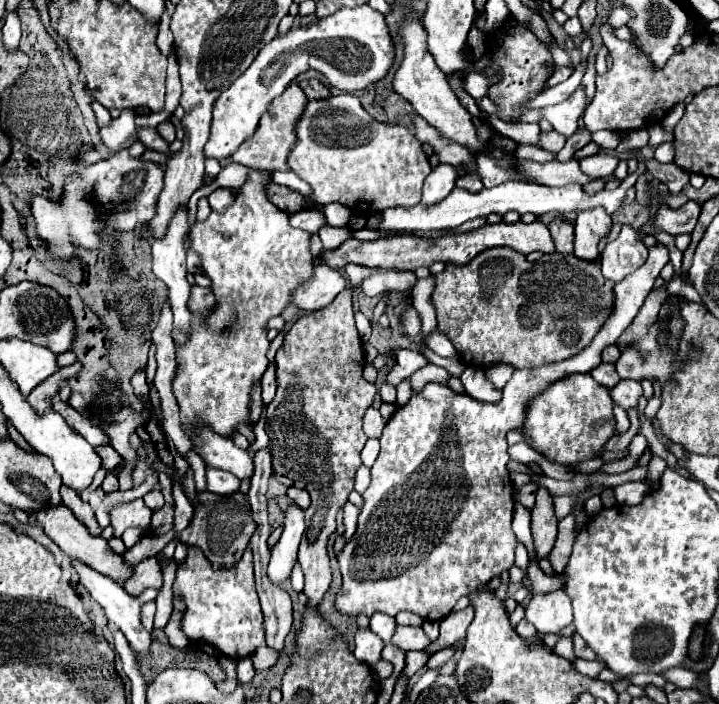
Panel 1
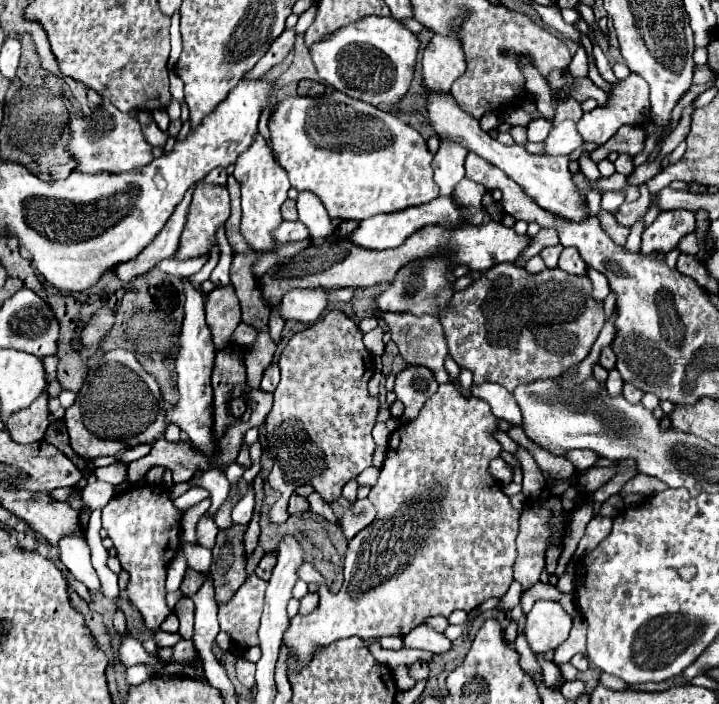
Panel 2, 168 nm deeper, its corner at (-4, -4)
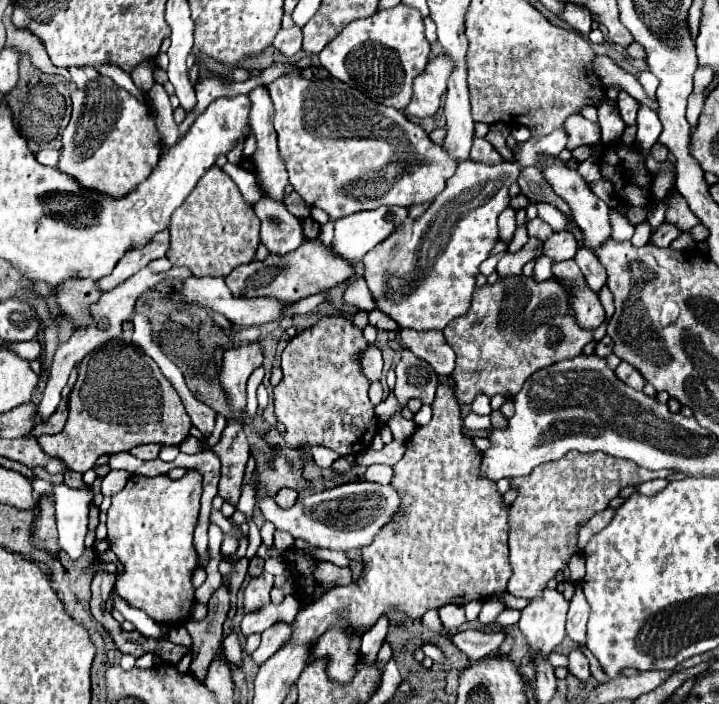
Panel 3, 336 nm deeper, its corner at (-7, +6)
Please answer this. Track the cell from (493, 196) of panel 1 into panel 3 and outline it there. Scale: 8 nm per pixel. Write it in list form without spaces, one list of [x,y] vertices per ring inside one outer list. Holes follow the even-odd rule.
[[[381,206],[377,210],[357,212],[337,220],[331,244],[333,252],[347,260],[361,260],[371,248],[391,236],[407,214],[407,208]]]

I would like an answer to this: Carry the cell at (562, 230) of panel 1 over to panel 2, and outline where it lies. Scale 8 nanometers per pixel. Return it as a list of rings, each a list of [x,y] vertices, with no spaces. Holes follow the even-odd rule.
[[[564,248],[558,266],[560,266],[564,272],[576,274],[576,276],[584,276],[584,274],[586,274],[586,262],[578,256],[578,250],[576,250],[576,248]]]

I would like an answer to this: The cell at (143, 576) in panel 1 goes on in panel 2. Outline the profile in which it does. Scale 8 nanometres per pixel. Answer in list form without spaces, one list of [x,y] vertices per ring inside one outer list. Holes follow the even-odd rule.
[[[182,597],[174,607],[174,613],[179,620],[178,633],[185,640],[193,640],[194,603],[191,598]]]

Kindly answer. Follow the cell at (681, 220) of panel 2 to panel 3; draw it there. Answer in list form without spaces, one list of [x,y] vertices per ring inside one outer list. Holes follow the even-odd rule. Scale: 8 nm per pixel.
[[[663,222],[653,234],[651,234],[651,242],[655,246],[661,246],[661,248],[667,248],[677,236],[681,234],[681,230],[675,226],[675,224],[669,224],[669,222]]]

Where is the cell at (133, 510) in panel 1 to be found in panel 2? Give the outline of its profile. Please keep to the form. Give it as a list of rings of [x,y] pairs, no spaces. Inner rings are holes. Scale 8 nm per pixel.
[[[134,484],[130,488],[126,488],[128,492],[116,494],[102,510],[102,526],[108,532],[110,540],[114,542],[116,548],[116,556],[120,560],[122,570],[126,570],[130,574],[128,580],[128,600],[130,604],[142,614],[146,628],[150,630],[158,630],[160,624],[172,614],[172,610],[166,604],[166,570],[170,560],[174,558],[174,554],[180,548],[180,520],[182,520],[182,510],[178,510],[170,498],[170,492],[166,486],[162,484]]]

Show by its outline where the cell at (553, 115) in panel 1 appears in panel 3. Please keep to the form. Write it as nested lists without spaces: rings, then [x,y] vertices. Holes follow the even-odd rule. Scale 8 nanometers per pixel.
[[[557,128],[551,134],[529,138],[515,152],[515,162],[503,162],[501,166],[485,166],[473,160],[459,162],[447,188],[419,220],[407,218],[393,238],[365,254],[365,282],[377,308],[399,326],[415,330],[443,330],[453,318],[465,314],[475,290],[479,264],[499,240],[497,216],[509,204],[509,186],[517,182],[523,166],[537,162],[537,154],[559,154],[567,140],[567,132]]]

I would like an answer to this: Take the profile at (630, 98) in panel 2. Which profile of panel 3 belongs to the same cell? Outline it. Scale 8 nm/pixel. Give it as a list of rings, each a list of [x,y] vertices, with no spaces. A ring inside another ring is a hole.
[[[569,116],[563,124],[565,132],[569,134],[569,142],[567,142],[567,148],[573,150],[577,146],[583,146],[583,144],[595,144],[601,140],[601,126],[597,122],[591,122],[583,116]]]

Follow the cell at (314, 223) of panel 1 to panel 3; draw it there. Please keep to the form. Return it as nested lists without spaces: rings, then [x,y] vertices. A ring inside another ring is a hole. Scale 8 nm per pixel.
[[[261,198],[253,210],[261,220],[261,242],[269,252],[287,254],[305,240],[301,220],[293,216],[283,202],[269,202],[267,198]]]

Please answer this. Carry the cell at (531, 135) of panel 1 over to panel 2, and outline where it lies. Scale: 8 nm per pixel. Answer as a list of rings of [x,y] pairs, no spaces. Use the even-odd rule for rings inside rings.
[[[544,118],[536,119],[530,122],[527,129],[527,139],[529,142],[544,142],[552,124]]]

